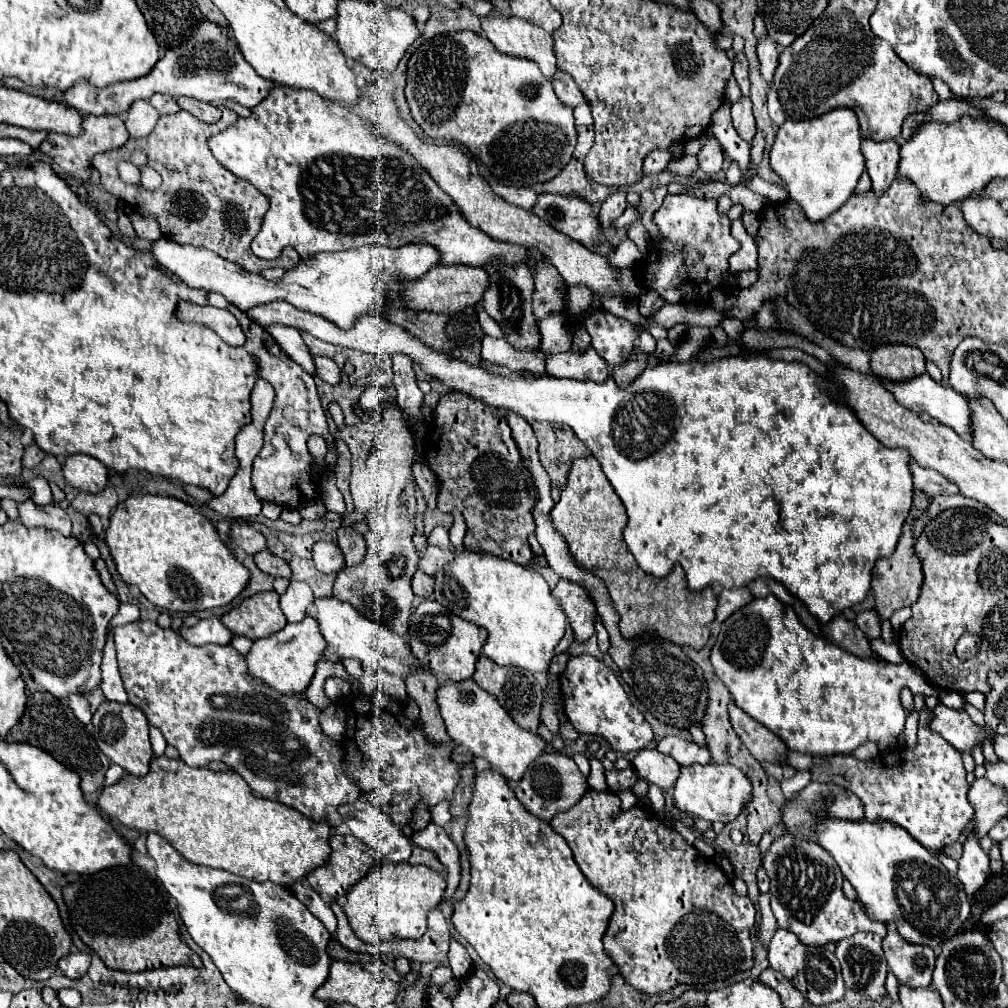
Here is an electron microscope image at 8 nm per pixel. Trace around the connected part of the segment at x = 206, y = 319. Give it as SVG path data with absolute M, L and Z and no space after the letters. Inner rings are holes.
M180 302L178 306L178 318L200 322L208 328L212 328L224 342L230 346L242 346L246 342L246 336L238 324L238 320L228 312L212 306L196 306L190 302Z

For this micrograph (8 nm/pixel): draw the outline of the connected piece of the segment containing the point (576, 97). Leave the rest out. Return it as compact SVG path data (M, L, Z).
M556 70L554 78L552 78L552 84L554 84L556 96L558 96L564 104L568 104L568 106L574 108L574 106L578 106L578 104L584 102L584 96L582 96L580 88L576 86L576 82L574 82L570 76L562 74L562 70Z

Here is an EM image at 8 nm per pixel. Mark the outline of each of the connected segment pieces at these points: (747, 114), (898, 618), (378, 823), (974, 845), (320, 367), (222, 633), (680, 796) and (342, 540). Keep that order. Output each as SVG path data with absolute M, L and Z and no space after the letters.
M740 98L736 104L732 104L732 120L738 136L746 142L752 142L756 134L754 126L754 114L752 114L752 104L750 98Z
M904 607L896 610L890 618L893 629L899 630L902 627L902 624L910 618L911 614L912 612L910 607Z
M356 800L338 806L338 812L352 836L366 842L384 856L384 862L406 862L412 854L412 844L404 832L370 802Z
M976 832L968 834L968 838L964 842L964 852L962 852L962 858L958 860L958 864L960 864L958 878L964 884L966 894L974 894L978 888L984 886L984 882L988 878L990 858L982 850Z
M314 356L314 364L316 364L316 372L318 376L328 382L328 384L340 384L340 368L336 366L336 362L332 362L332 358L320 358Z
M204 618L192 628L180 628L180 636L188 638L190 644L202 646L202 644L230 644L232 632L222 624L220 618Z
M696 764L696 766L682 766L680 778L674 786L674 804L676 808L706 818L708 822L732 822L742 808L752 800L752 784L748 782L746 774L732 764Z
M342 526L342 530L338 530L336 534L338 534L338 544L342 548L346 566L356 566L364 558L366 551L363 536L348 526Z

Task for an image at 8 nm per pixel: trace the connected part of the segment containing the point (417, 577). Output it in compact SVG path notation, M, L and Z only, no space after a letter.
M418 570L414 574L414 578L412 578L412 590L414 590L416 596L428 598L432 594L432 590L434 590L434 580L428 574L424 574L422 570Z

